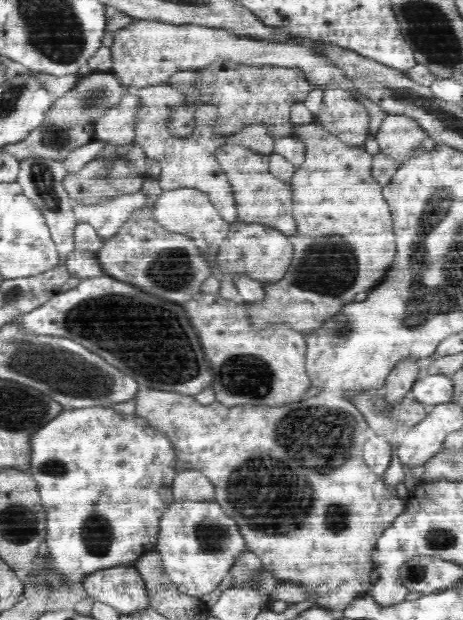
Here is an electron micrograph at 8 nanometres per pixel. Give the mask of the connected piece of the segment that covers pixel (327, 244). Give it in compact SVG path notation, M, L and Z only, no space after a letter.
M314 121L298 125L293 135L302 139L307 150L304 163L293 172L289 183L292 189L292 211L296 220L296 233L289 236L293 245L293 258L288 271L279 282L264 282L264 299L250 303L252 329L266 330L267 326L286 325L296 332L308 334L318 329L331 316L336 316L346 303L354 302L384 279L388 263L396 255L392 214L382 195L383 185L372 178L372 153L363 146L352 146L340 141L336 135L318 126Z

